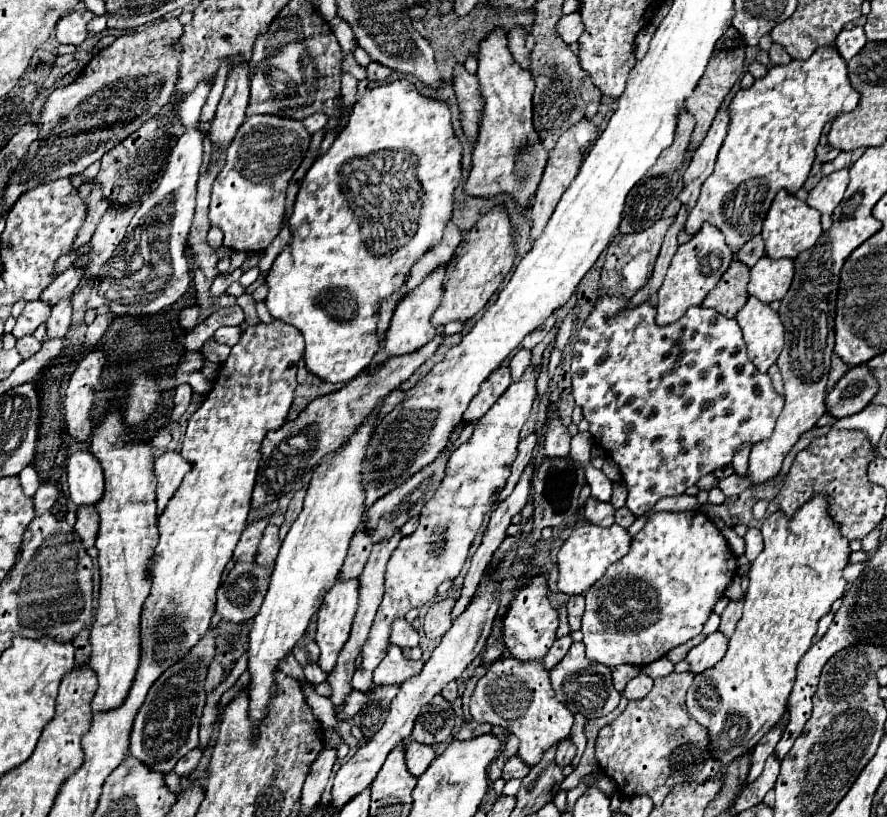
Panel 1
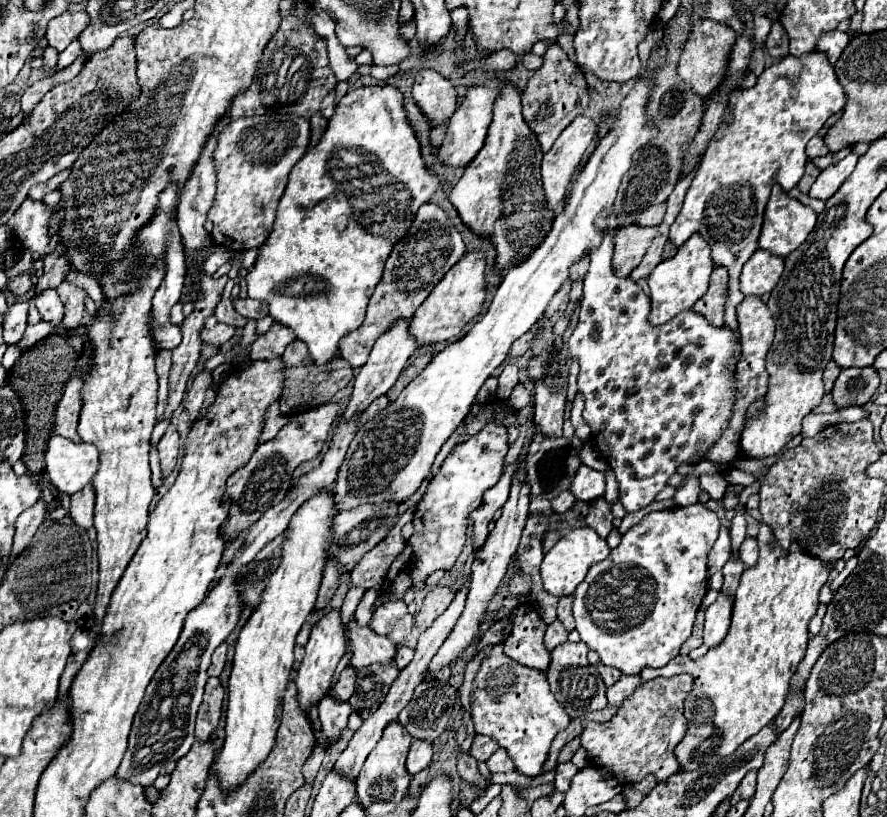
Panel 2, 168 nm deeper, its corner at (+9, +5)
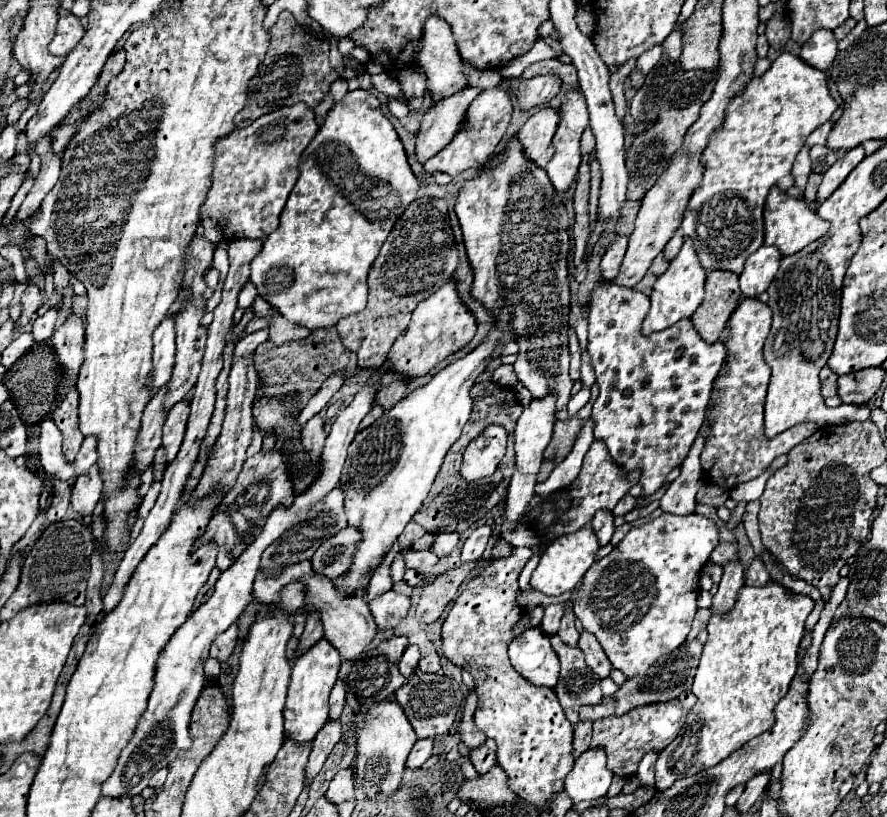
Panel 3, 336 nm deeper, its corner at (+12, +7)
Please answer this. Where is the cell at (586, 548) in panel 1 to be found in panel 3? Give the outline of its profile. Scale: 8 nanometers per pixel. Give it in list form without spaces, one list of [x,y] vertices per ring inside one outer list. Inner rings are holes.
[[[580,528],[574,534],[564,534],[564,536],[556,538],[552,544],[548,544],[544,548],[544,552],[540,556],[540,564],[530,578],[530,586],[544,594],[552,594],[552,596],[558,596],[562,592],[572,592],[576,588],[576,584],[582,580],[584,572],[596,560],[598,550],[600,550],[600,544],[598,544],[598,538],[592,528]]]

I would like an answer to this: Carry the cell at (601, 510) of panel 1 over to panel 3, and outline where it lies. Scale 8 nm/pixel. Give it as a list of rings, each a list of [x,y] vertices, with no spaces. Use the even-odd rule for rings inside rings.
[[[598,510],[592,518],[592,530],[598,536],[598,542],[604,546],[610,542],[614,532],[614,516],[610,510]]]

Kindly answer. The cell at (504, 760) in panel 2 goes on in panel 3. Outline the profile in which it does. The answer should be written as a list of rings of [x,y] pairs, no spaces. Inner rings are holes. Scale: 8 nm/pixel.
[[[486,740],[486,744],[474,752],[470,752],[470,762],[480,774],[486,774],[492,766],[496,766],[496,744],[494,740]]]

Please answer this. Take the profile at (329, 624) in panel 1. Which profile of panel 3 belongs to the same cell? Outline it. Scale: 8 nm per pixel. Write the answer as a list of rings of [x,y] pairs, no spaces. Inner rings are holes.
[[[320,638],[314,646],[308,648],[308,652],[294,660],[288,700],[284,706],[284,736],[290,736],[298,744],[314,740],[322,724],[328,720],[328,694],[338,680],[340,662],[342,658],[338,656],[338,650],[324,638]]]

